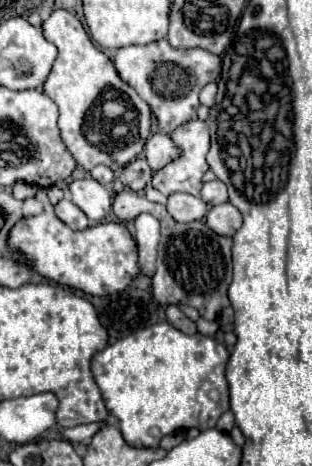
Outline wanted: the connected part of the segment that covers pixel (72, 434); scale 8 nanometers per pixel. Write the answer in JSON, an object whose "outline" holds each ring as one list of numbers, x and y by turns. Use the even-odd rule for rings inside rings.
{"outline":[[85,424,85,426,75,426,75,428,63,428,61,434,69,442,83,442,83,440,91,438,99,428,101,428,101,424]]}

